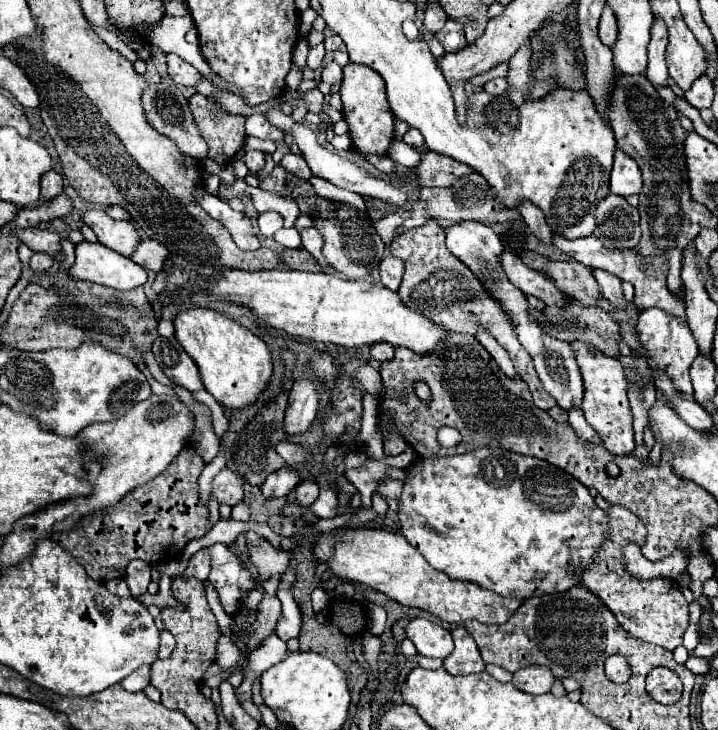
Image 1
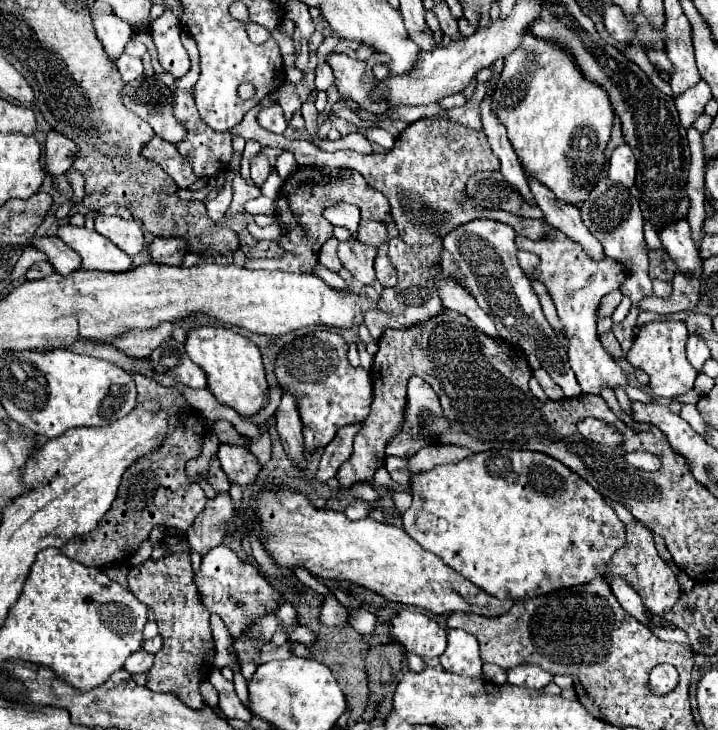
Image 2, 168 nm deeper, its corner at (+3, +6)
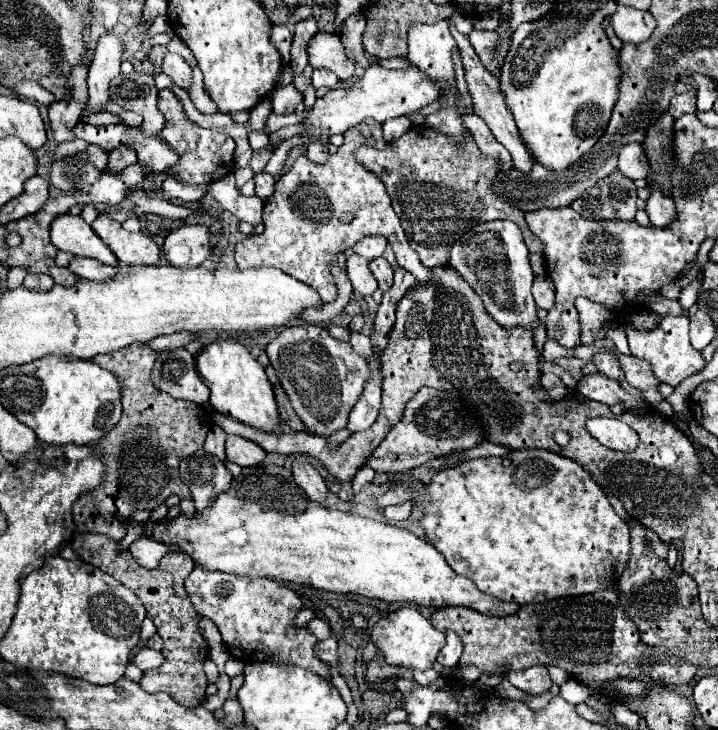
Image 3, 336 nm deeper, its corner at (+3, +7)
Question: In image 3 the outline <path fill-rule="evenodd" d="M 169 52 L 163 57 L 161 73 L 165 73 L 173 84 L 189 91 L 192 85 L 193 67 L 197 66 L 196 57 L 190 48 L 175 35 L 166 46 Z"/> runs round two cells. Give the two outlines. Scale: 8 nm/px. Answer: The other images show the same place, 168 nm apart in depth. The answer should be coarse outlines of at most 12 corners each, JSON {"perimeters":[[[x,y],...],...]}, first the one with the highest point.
{"perimeters":[[[177,35],[166,47],[182,56],[192,69],[198,65],[190,48]],[[167,52],[161,73],[189,91],[193,69],[182,56]]]}

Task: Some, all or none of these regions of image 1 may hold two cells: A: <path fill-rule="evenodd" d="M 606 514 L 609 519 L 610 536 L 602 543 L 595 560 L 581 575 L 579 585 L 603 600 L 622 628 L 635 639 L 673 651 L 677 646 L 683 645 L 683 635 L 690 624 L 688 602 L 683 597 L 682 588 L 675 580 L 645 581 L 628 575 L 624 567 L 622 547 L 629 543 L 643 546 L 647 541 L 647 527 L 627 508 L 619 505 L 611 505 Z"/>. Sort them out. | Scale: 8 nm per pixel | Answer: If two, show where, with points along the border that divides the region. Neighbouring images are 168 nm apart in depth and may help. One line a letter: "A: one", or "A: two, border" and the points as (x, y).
A: one

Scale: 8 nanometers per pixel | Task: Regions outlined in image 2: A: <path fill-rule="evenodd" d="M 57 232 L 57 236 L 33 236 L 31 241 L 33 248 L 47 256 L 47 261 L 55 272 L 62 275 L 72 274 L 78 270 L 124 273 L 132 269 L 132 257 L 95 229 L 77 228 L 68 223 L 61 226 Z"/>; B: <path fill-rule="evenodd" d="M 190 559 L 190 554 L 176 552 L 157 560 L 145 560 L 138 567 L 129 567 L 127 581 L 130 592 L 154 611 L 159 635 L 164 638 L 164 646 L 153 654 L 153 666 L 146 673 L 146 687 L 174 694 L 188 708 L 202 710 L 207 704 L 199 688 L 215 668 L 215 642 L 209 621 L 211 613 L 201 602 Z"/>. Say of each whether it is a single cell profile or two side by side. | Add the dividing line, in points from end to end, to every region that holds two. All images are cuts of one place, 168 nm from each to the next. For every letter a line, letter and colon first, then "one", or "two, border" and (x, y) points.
A: two, border (57, 237), (79, 256), (79, 269)
B: one

